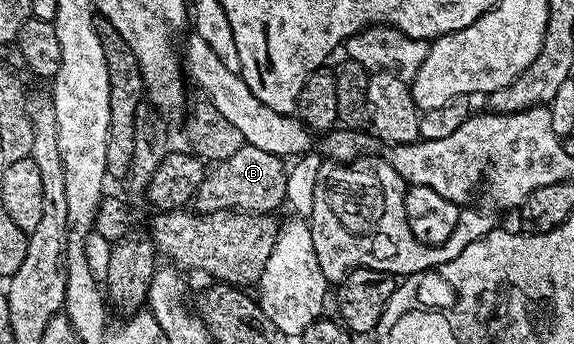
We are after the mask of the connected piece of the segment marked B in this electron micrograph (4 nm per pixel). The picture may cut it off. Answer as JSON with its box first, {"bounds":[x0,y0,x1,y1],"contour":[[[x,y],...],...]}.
{"bounds":[194,143,288,214],"contour":[[[247,143],[228,160],[215,163],[206,173],[204,180],[194,197],[197,213],[211,214],[226,210],[240,210],[249,214],[266,214],[277,211],[277,207],[286,200],[288,166],[283,157],[256,148]]]}

